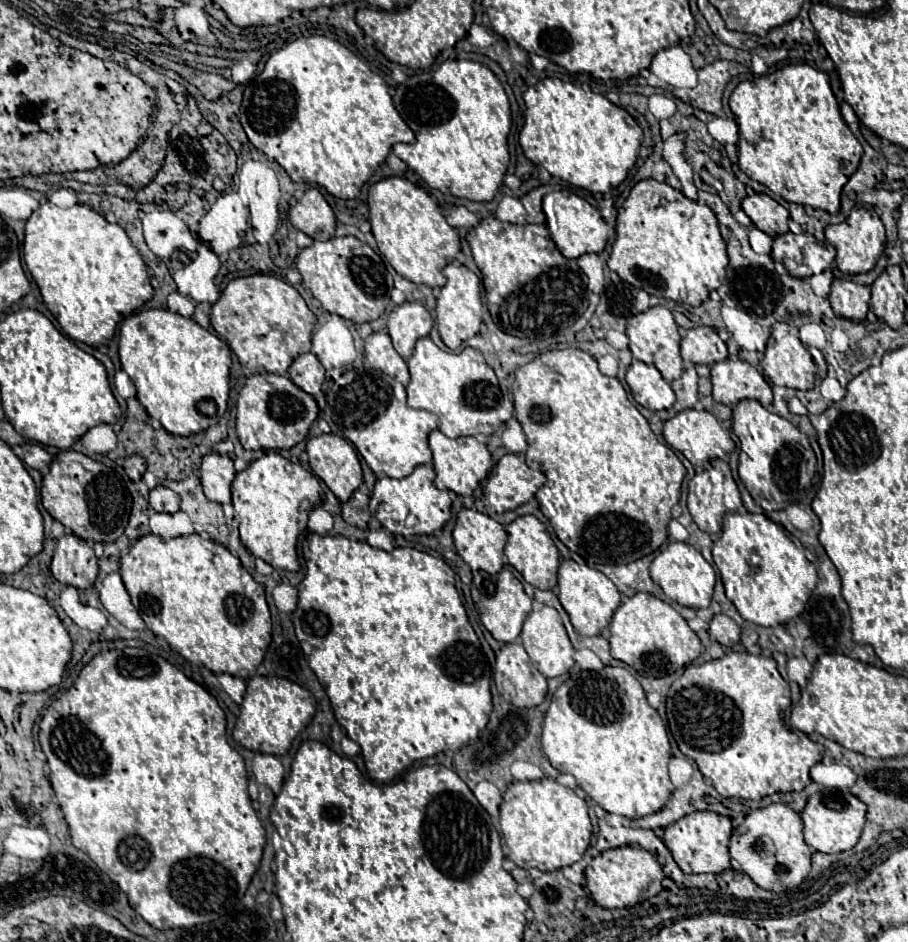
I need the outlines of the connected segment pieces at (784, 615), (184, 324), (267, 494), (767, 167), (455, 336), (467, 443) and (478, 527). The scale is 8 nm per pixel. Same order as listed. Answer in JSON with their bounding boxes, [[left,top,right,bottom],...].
[[712,512,818,626],[120,308,230,436],[232,450,322,570],[730,62,862,214],[436,264,482,350],[430,430,492,496],[452,508,506,574]]

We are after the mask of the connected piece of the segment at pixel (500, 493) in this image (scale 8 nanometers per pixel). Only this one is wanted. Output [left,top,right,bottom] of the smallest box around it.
[484,454,546,514]

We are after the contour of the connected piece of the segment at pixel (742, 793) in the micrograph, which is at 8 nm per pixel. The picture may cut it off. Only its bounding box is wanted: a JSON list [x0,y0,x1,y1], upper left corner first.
[666,652,824,800]

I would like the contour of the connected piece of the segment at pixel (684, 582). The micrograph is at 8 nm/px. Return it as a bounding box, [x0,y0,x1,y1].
[650,542,716,608]

